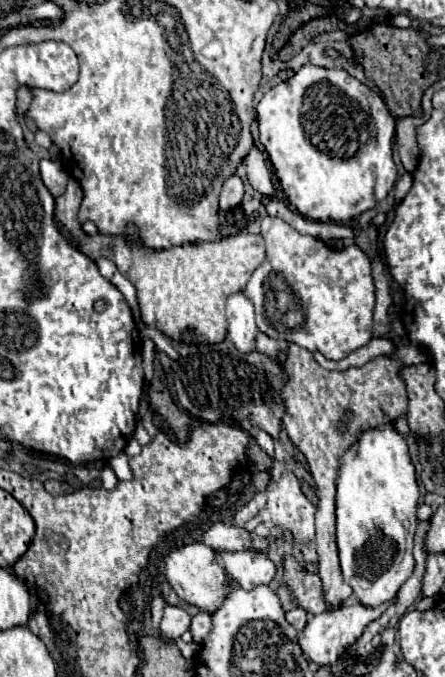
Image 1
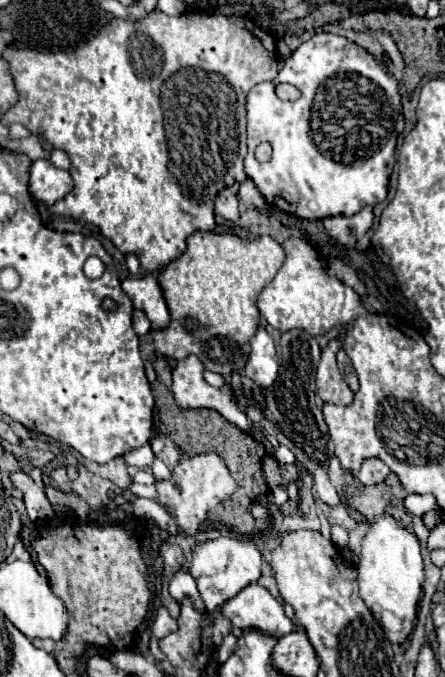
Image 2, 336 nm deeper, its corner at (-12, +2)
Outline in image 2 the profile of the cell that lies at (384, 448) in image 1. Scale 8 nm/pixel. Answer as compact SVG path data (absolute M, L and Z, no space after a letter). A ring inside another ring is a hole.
M386 513L376 517L362 541L362 553L358 563L358 587L360 597L364 599L366 607L372 611L374 619L380 623L392 645L404 643L414 627L416 607L422 597L422 581L424 563L416 535L400 527L398 521Z

